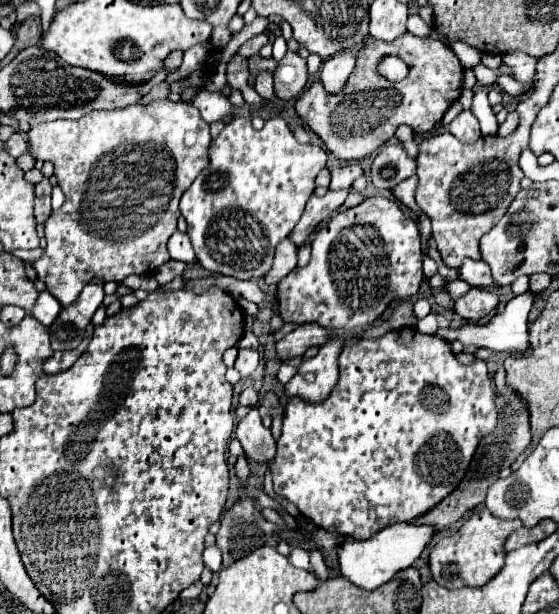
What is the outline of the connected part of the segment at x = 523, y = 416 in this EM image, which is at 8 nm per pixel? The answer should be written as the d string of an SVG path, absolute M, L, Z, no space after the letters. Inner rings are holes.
M506 385L502 391L496 393L496 409L498 409L498 425L490 435L486 435L480 441L480 445L476 449L476 455L472 459L472 465L470 465L466 477L462 479L462 483L458 485L458 489L452 495L448 495L442 503L438 503L438 507L430 509L424 517L418 517L416 523L436 527L438 531L450 527L452 523L462 519L466 511L472 511L474 507L484 503L486 489L498 479L500 471L504 467L510 467L516 461L516 457L526 451L526 447L532 441L532 435L530 435L530 411L528 411L526 401Z

